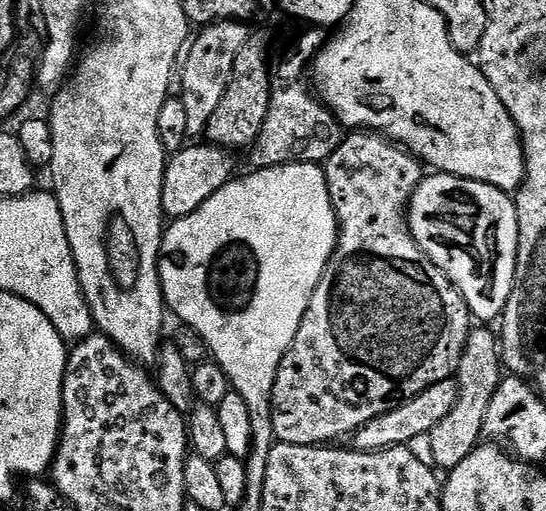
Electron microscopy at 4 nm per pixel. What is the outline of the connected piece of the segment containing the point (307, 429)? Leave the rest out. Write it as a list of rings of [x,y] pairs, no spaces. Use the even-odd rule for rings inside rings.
[[[351,132],[344,137],[343,142],[337,148],[337,152],[333,152],[333,156],[329,156],[325,163],[327,171],[327,187],[329,188],[329,196],[331,203],[335,209],[335,219],[339,222],[339,242],[335,246],[335,251],[331,257],[331,262],[325,268],[325,272],[321,276],[321,280],[317,284],[317,288],[313,292],[313,296],[309,300],[309,308],[305,312],[305,316],[301,320],[301,328],[297,328],[297,336],[293,336],[293,344],[285,352],[285,356],[281,360],[281,368],[277,372],[277,380],[273,384],[273,396],[271,403],[273,404],[273,437],[276,442],[284,442],[285,444],[297,444],[298,446],[321,446],[324,444],[334,443],[334,438],[343,438],[354,435],[355,431],[360,430],[365,424],[369,424],[369,420],[373,420],[377,416],[381,416],[385,412],[389,412],[394,406],[400,406],[402,402],[407,399],[417,396],[421,392],[425,392],[425,388],[429,388],[433,384],[437,384],[441,380],[452,377],[453,372],[458,371],[459,361],[463,355],[463,349],[467,346],[467,337],[471,334],[473,329],[473,319],[471,312],[468,310],[465,300],[459,295],[459,290],[454,286],[443,271],[438,270],[429,259],[425,256],[425,252],[415,242],[415,238],[411,235],[411,227],[407,224],[407,212],[411,205],[411,197],[415,189],[419,187],[419,183],[425,177],[425,167],[418,158],[412,156],[408,150],[403,149],[402,146],[396,146],[390,138],[384,138],[382,134],[374,132]]]

